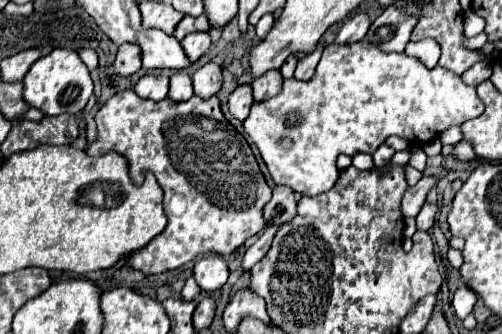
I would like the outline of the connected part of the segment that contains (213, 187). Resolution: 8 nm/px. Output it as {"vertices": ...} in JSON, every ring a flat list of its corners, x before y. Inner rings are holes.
{"vertices":[[124,90,114,94,96,112,94,120,98,134,96,140,86,146,86,154,102,156,110,150,116,150,128,160,134,184,142,182,144,172,152,172,164,190,164,210,168,216,168,226,148,246,132,254,132,268,144,274,162,274,166,270,176,270,184,266,200,254,210,252,218,256,228,256,234,250,238,250,250,236,258,234,266,226,262,218,262,208,270,200,272,188,266,184,244,136,224,118,216,96,194,96,194,100,188,102,172,102,168,98,154,102,140,98,134,90]]}

